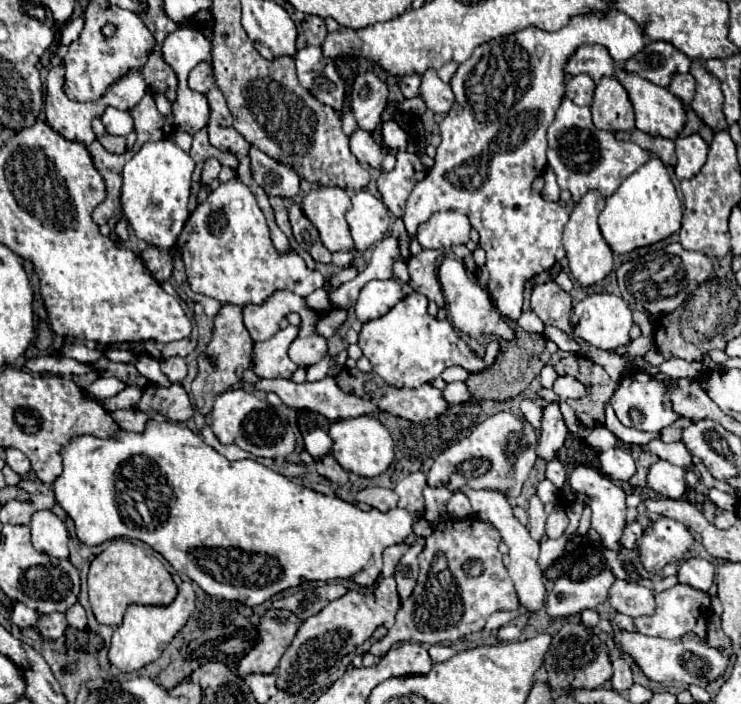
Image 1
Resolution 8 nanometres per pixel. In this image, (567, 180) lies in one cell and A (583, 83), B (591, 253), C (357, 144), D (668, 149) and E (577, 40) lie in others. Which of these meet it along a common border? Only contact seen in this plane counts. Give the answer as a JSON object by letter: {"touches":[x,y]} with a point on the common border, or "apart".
{"A":{"touches":[574,102]},"B":{"touches":[588,191]},"C":"apart","D":{"touches":[640,146]},"E":{"touches":[546,131]}}

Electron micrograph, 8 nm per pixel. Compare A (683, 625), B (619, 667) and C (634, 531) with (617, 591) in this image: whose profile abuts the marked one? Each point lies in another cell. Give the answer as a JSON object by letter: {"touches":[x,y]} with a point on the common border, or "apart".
{"A":{"touches":[652,611]},"B":"apart","C":"apart"}

